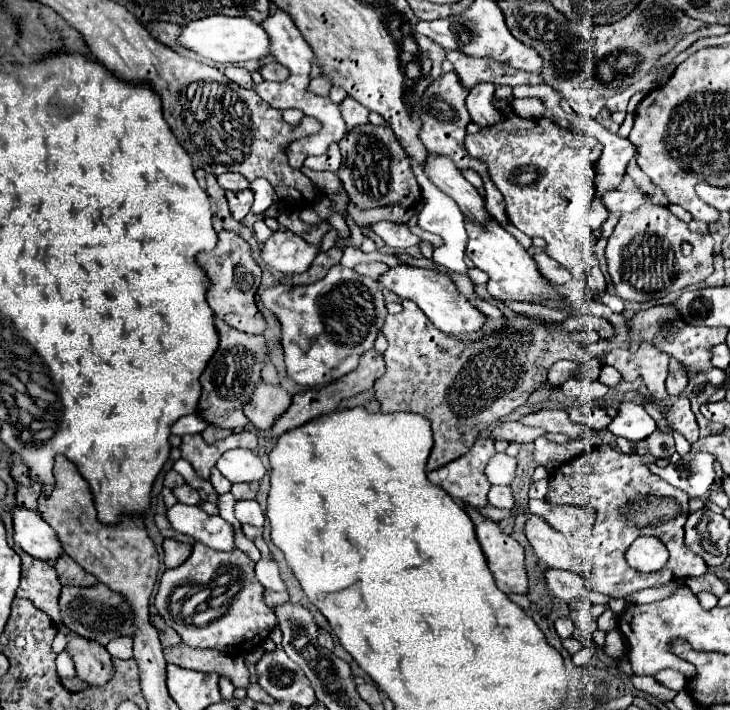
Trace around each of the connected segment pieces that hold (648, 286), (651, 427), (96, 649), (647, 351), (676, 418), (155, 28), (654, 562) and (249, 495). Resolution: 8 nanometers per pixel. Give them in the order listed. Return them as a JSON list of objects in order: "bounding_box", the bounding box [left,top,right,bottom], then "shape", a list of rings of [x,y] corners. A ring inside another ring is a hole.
[{"bounding_box":[608,203,714,303],"shape":[[[644,203],[636,211],[624,213],[616,229],[608,237],[608,273],[612,277],[618,297],[638,303],[662,301],[666,297],[678,295],[684,287],[704,281],[714,271],[712,247],[714,241],[708,233],[690,233],[688,225],[674,217],[664,205]],[[682,241],[690,241],[694,245],[692,257],[684,257],[680,253]]]},{"bounding_box":[608,403,656,441],"shape":[[[622,403],[616,419],[608,425],[608,431],[616,437],[624,437],[628,441],[646,439],[656,431],[656,421],[646,413],[646,409],[638,403]]]},{"bounding_box":[66,631,112,685],"shape":[[[68,631],[66,651],[70,653],[76,675],[90,685],[104,685],[112,677],[112,661],[106,647],[90,639],[80,639],[80,635]]]},{"bounding_box":[600,343,670,401],"shape":[[[642,343],[636,353],[626,349],[612,349],[600,355],[600,361],[602,365],[612,365],[614,369],[618,369],[626,383],[640,379],[646,385],[650,397],[654,397],[656,401],[668,399],[664,381],[668,377],[670,357],[666,353],[660,353],[656,347]]]},{"bounding_box":[668,397,698,443],"shape":[[[678,397],[672,407],[668,409],[668,423],[686,437],[688,443],[694,443],[698,439],[698,425],[694,419],[694,413],[690,411],[690,399],[688,397]]]},{"bounding_box":[148,23,180,47],"shape":[[[150,23],[148,29],[156,35],[156,39],[168,47],[180,47],[180,27],[174,23]]]},{"bounding_box":[626,537,668,573],"shape":[[[640,537],[628,547],[626,561],[630,567],[644,573],[658,571],[668,561],[668,549],[656,537]]]},{"bounding_box":[232,481,258,499],"shape":[[[250,481],[250,483],[234,483],[232,485],[232,495],[234,499],[254,499],[258,491],[258,481]]]}]

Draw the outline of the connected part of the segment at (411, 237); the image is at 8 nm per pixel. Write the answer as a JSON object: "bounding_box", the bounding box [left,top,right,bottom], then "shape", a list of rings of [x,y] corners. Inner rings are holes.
{"bounding_box":[372,221,420,251],"shape":[[[380,221],[380,223],[372,223],[372,231],[392,249],[402,251],[408,247],[418,245],[420,237],[416,237],[414,233],[408,231],[406,225],[396,225],[396,223],[388,223],[388,221]]]}

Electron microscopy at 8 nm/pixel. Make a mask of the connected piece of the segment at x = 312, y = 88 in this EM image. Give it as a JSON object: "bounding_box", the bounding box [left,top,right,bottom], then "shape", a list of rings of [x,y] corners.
{"bounding_box":[308,77,330,95],"shape":[[[316,77],[316,79],[310,81],[308,91],[314,93],[314,95],[328,95],[328,91],[330,91],[330,83],[328,83],[326,79],[322,79],[322,77]]]}

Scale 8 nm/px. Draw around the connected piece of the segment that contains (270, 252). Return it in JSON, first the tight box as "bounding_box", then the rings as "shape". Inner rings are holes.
{"bounding_box":[262,231,318,273],"shape":[[[276,231],[262,245],[262,259],[280,273],[302,273],[310,267],[318,247],[308,245],[292,231]]]}

